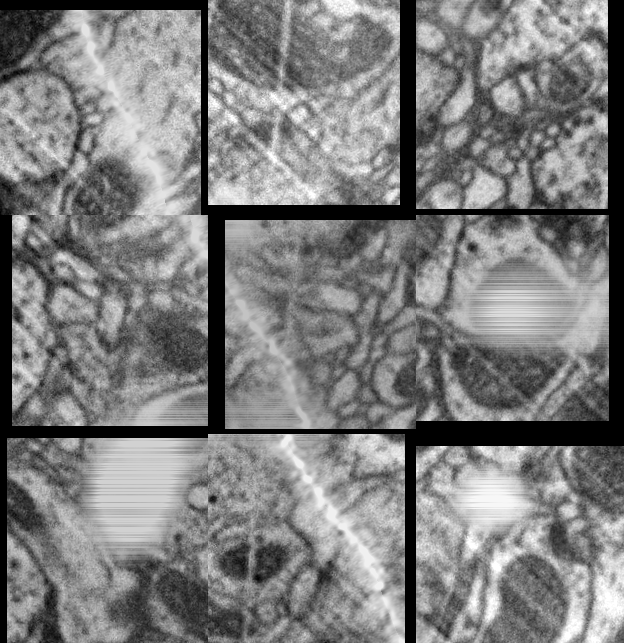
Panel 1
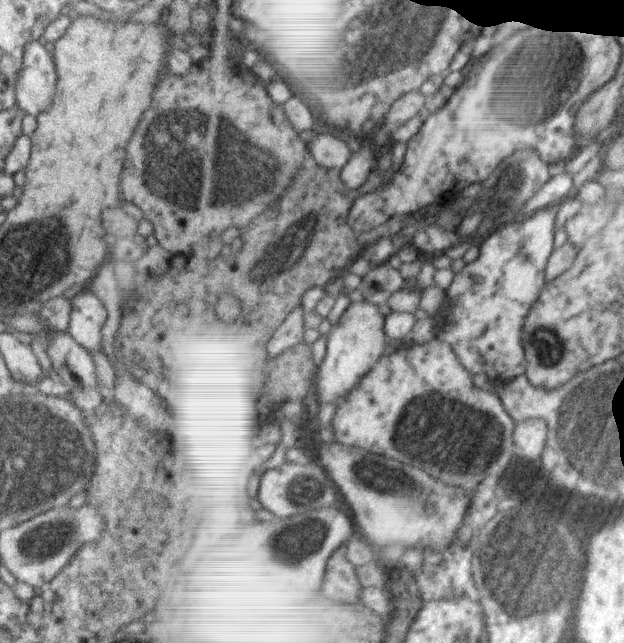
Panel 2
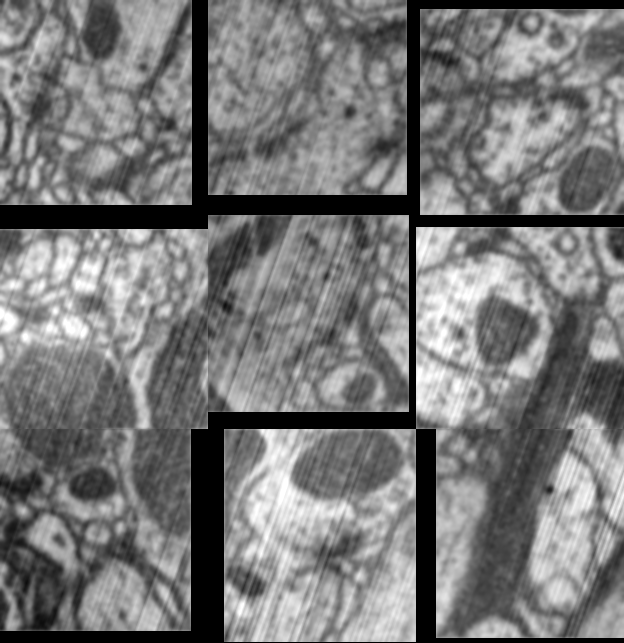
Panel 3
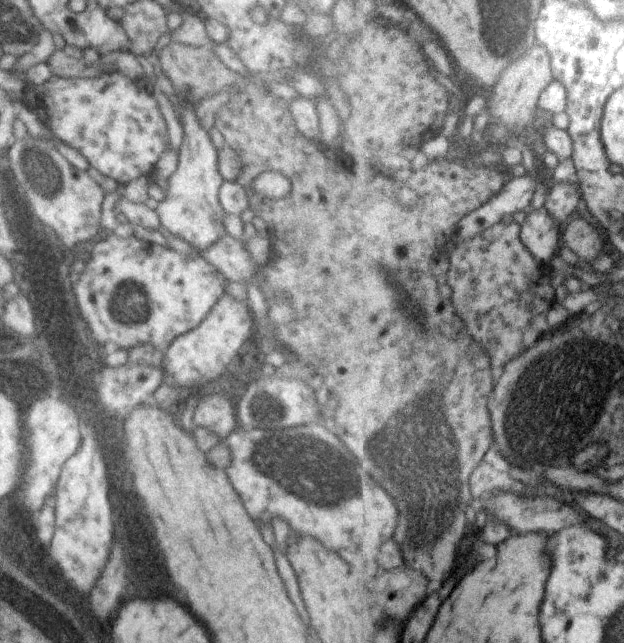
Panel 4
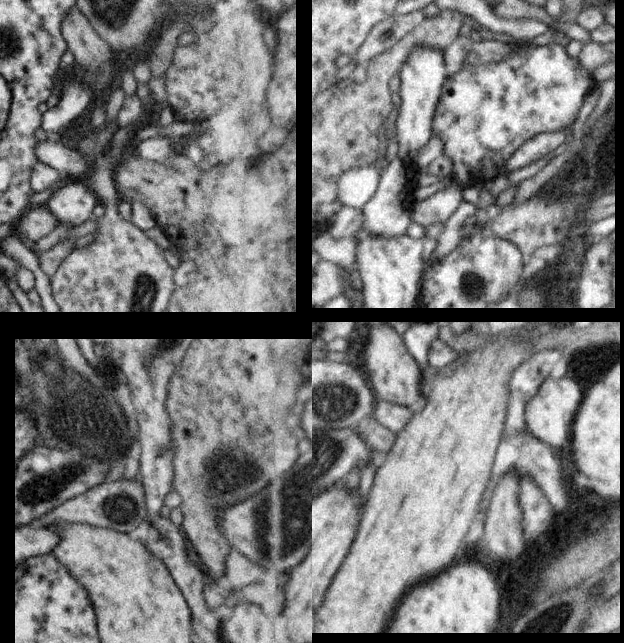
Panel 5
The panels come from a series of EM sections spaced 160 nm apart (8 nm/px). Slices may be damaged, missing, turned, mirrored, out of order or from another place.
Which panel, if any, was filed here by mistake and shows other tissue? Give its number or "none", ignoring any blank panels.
none

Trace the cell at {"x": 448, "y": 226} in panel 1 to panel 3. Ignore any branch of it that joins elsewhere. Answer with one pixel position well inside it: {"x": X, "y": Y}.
{"x": 422, "y": 235}

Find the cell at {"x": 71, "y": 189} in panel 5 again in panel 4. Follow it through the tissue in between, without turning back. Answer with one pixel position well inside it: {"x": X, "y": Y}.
{"x": 541, "y": 235}

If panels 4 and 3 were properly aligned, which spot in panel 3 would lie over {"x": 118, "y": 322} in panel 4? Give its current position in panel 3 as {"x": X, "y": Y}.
{"x": 504, "y": 334}

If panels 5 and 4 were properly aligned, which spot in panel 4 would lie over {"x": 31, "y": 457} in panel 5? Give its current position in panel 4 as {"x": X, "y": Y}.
{"x": 606, "y": 440}

